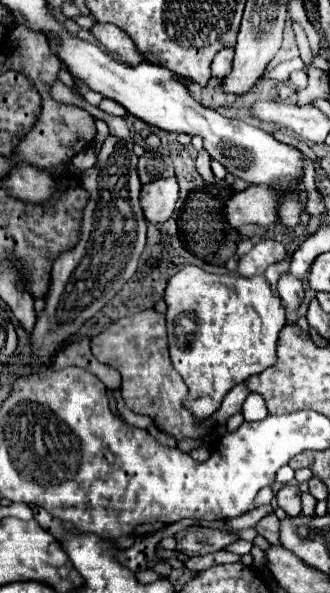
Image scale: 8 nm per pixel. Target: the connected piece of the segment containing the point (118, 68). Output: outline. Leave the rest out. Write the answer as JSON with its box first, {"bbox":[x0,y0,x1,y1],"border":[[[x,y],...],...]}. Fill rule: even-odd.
{"bbox":[56,25,302,185],"border":[[[64,25],[62,35],[56,37],[60,45],[58,57],[62,63],[66,63],[74,77],[86,81],[86,85],[92,91],[98,91],[104,97],[118,101],[122,107],[126,107],[128,113],[152,127],[202,137],[204,149],[210,153],[210,157],[220,161],[234,177],[246,179],[252,185],[272,183],[278,177],[302,177],[302,159],[294,147],[276,141],[270,133],[252,127],[240,119],[230,119],[218,113],[216,109],[202,107],[198,101],[194,101],[194,97],[176,79],[172,71],[160,65],[152,65],[148,61],[130,67],[122,61],[112,59],[102,47],[88,41],[80,41],[78,37],[72,37],[68,31],[64,33]]]}

